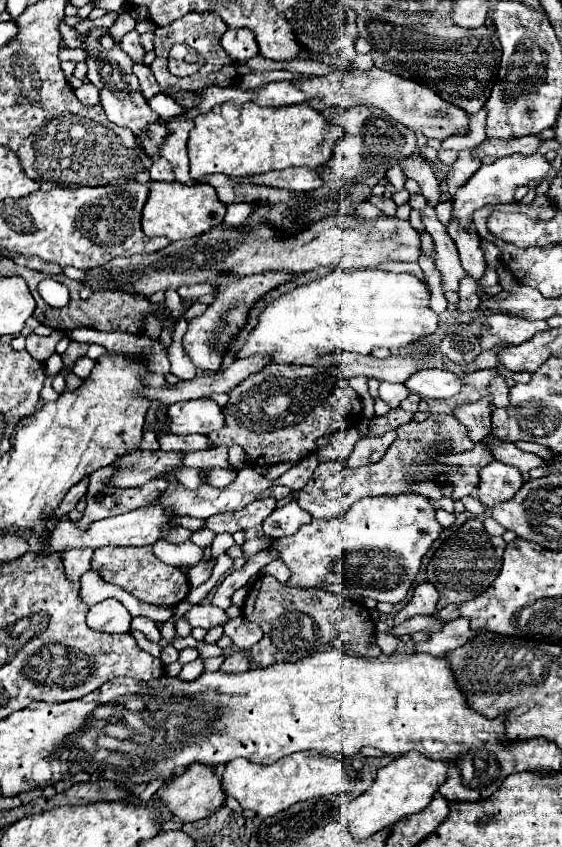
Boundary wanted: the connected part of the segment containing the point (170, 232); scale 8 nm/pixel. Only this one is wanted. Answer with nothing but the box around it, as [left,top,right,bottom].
[141,181,225,241]

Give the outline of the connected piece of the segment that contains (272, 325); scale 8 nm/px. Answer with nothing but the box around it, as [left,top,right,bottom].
[237,269,437,365]

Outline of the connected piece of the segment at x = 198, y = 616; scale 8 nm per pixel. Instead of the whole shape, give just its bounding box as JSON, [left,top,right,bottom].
[185,605,229,629]

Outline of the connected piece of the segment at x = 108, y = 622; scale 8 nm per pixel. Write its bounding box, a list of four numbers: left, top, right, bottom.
[87,599,131,635]

